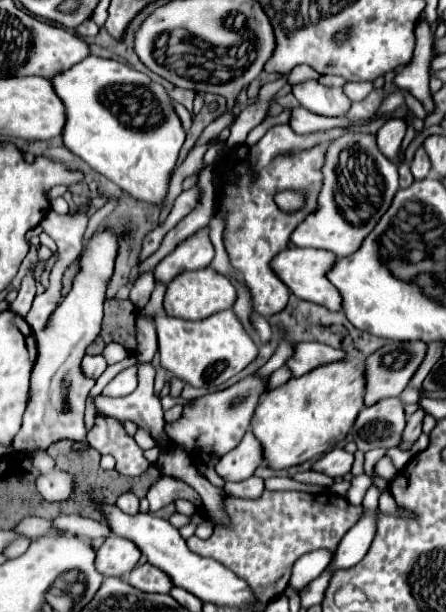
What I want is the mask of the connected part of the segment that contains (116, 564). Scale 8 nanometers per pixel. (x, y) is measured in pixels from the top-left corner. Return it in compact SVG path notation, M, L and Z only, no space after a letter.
M110 535L102 547L96 551L96 569L104 575L104 577L120 577L124 573L130 573L138 559L140 559L140 551L138 547L134 547L134 543L130 543L128 539Z

